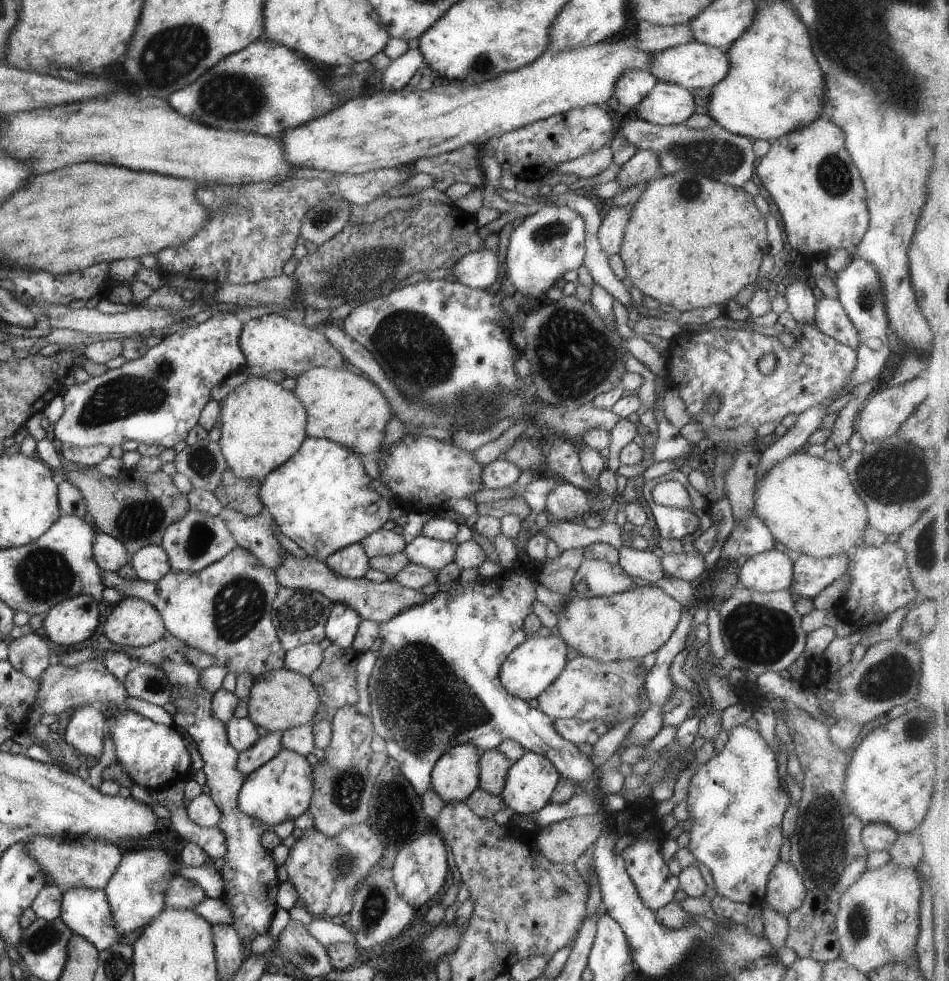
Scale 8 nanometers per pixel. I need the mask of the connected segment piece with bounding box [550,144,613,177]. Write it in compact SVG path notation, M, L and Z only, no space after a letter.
M608 144L594 152L559 164L550 174L556 171L562 174L577 174L579 177L596 176L606 170L611 162L613 162L613 152Z

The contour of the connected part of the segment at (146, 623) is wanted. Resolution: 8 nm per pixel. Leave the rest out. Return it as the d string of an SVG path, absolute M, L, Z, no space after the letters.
M123 597L106 618L104 635L119 647L144 648L166 634L162 614L149 601Z

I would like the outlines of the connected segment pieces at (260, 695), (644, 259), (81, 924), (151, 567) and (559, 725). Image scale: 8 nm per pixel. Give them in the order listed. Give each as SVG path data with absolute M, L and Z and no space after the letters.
M272 669L268 673L255 679L248 700L249 718L269 733L278 731L284 733L286 730L304 726L312 723L321 701L308 676L298 674L292 670Z
M679 170L674 174L654 179L650 181L646 189L643 190L640 198L634 204L631 219L627 224L623 244L619 252L627 271L627 276L634 282L634 287L640 289L645 296L650 296L658 300L661 304L669 304L673 307L674 312L683 313L692 309L709 307L712 305L724 306L729 300L735 296L750 283L758 282L758 268L764 260L764 256L768 254L769 246L767 244L767 218L756 208L754 198L748 194L743 187L729 186L721 184L719 181L707 178L701 174L695 174L684 170Z
M70 888L62 894L61 920L71 932L84 936L98 951L119 941L104 889Z
M144 546L133 555L132 566L137 579L144 582L156 582L171 572L168 554L161 546Z
M576 718L554 719L554 730L568 742L574 745L580 743L594 745L600 737L607 734L611 728L604 720L584 722Z

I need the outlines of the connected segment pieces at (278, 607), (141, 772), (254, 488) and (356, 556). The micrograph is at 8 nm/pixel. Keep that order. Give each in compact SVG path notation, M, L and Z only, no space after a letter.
M280 587L273 602L272 622L284 651L304 644L319 644L326 637L325 627L334 603L312 591Z
M116 710L112 716L105 718L105 728L115 747L116 764L120 763L130 778L143 789L162 789L188 779L191 757L176 726L153 722L138 712Z
M227 467L222 474L221 483L214 496L224 508L240 512L246 517L254 517L264 512L260 502L261 483L256 478L238 478L234 472Z
M359 543L349 545L324 560L324 564L334 570L335 574L351 579L365 577L369 570L368 554Z

